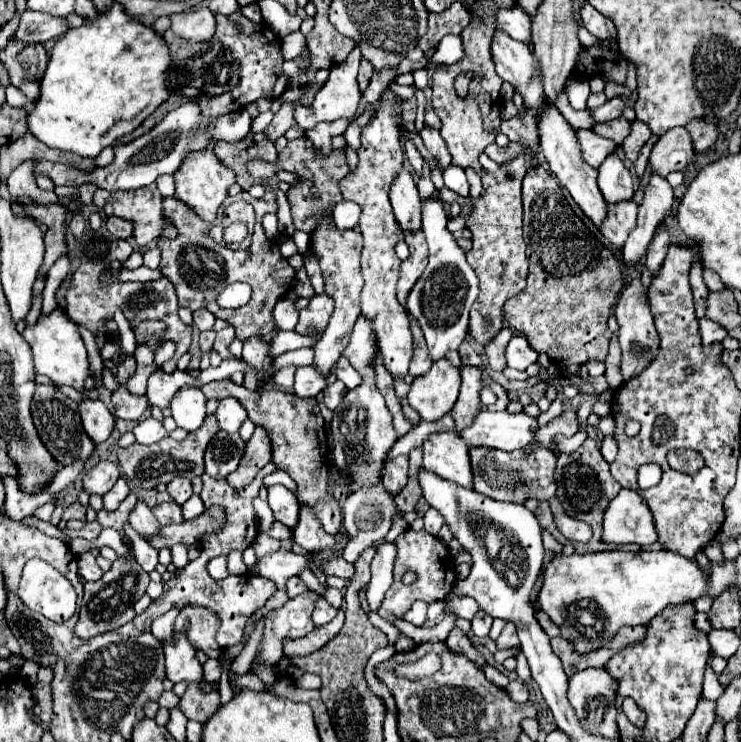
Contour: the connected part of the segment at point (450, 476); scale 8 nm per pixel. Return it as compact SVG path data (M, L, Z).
M437 431L423 443L423 465L447 481L455 481L463 487L471 485L469 447L455 431Z

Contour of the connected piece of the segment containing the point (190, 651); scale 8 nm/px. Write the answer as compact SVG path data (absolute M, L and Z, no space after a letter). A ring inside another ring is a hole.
M185 633L173 635L171 641L165 645L165 657L167 657L167 679L171 683L199 683L203 679L201 663L195 659L195 649L189 643Z

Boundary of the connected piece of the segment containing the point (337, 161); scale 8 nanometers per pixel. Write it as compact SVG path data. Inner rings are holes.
M299 137L299 139L289 141L285 151L278 156L276 164L251 161L251 165L249 165L249 173L254 178L270 179L279 170L291 171L297 177L297 183L291 185L291 189L287 191L287 199L289 199L291 215L293 215L293 225L299 231L311 233L311 229L315 227L315 221L317 221L313 215L319 213L319 209L333 209L343 199L337 183L349 173L345 151L333 149L329 155L323 155L313 147L313 143L307 137Z

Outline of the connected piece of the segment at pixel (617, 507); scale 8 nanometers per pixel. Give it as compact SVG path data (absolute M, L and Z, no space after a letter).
M621 489L605 509L603 541L651 545L657 541L651 511L637 491Z

